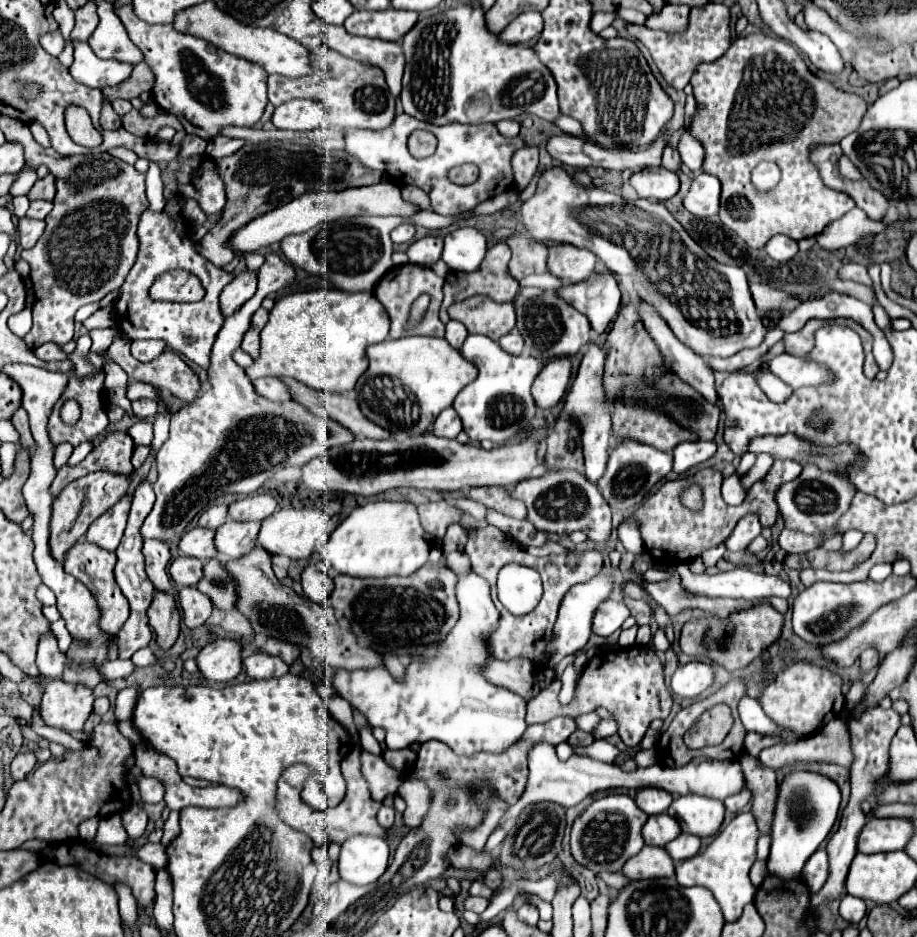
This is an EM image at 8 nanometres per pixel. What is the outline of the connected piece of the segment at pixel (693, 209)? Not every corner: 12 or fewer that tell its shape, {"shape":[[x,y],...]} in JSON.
{"shape":[[695,176],[683,204],[693,216],[719,212],[719,180]]}

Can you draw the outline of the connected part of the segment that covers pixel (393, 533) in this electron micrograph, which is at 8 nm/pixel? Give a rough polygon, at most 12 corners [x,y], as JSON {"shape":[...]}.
{"shape":[[411,502],[355,508],[321,556],[359,578],[411,576],[431,544]]}

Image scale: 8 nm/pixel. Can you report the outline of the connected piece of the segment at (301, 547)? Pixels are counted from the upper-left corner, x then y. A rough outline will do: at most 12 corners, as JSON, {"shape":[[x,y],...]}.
{"shape":[[279,508],[261,522],[269,554],[309,558],[329,530],[323,510]]}

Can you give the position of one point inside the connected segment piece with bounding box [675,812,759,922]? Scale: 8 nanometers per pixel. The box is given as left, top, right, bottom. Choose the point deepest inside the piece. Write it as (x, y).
(723, 868)

